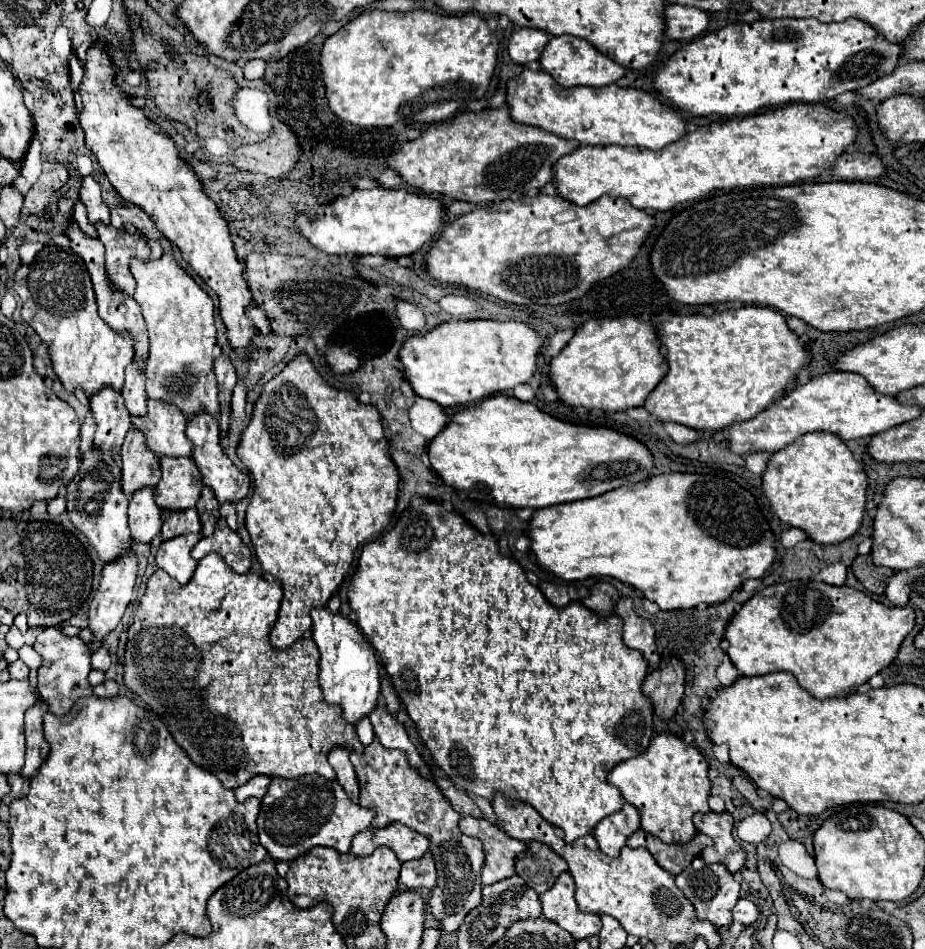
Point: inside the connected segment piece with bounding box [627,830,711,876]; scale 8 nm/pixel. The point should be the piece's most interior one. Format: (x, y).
(674, 859)

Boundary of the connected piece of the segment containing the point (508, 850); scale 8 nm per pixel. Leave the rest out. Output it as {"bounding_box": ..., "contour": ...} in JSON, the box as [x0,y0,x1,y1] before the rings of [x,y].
{"bounding_box":[469,820,527,884],"contour":[[[475,820],[473,832],[469,836],[475,836],[483,842],[485,850],[485,868],[483,868],[483,884],[495,884],[499,880],[515,876],[515,860],[519,854],[527,852],[527,844],[519,842],[515,838],[509,838],[505,832],[489,824],[487,820]]]}

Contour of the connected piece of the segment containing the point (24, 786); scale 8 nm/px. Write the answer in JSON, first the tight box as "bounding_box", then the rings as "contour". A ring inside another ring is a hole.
{"bounding_box":[9,774,29,798],"contour":[[[19,774],[9,776],[9,786],[11,786],[11,792],[9,792],[11,798],[23,798],[29,792],[29,782],[23,780]]]}

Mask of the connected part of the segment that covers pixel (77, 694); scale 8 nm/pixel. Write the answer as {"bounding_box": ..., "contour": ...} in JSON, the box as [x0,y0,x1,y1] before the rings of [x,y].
{"bounding_box":[33,626,93,716],"contour":[[[51,626],[37,636],[33,648],[39,652],[43,660],[39,668],[37,688],[55,716],[65,716],[79,698],[93,694],[93,688],[87,682],[87,676],[91,672],[91,652],[83,640],[79,640],[77,636],[69,638]]]}

